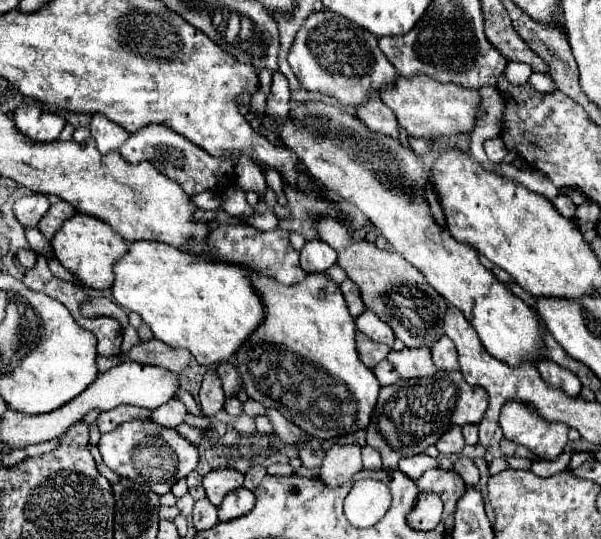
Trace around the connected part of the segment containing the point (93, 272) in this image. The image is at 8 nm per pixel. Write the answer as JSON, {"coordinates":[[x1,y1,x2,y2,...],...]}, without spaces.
{"coordinates":[[76,213,56,231,56,237,50,241,54,257,86,287,90,289,108,289,114,281,114,261,126,253,126,241,114,233,114,229,100,221,98,217,88,217,86,213]]}

